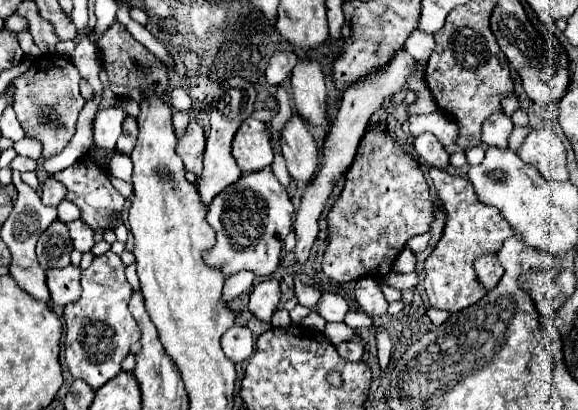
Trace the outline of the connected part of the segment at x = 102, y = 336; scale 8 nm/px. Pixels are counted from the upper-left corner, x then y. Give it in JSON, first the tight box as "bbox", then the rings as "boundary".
{"bbox":[65,251,141,389],"boundary":[[[107,251],[105,255],[95,257],[91,267],[81,273],[81,289],[83,289],[81,297],[65,307],[65,361],[75,379],[83,379],[93,389],[99,389],[121,371],[121,361],[127,357],[129,347],[135,341],[139,341],[141,331],[137,327],[137,321],[129,313],[131,285],[125,279],[125,265],[119,259],[119,255]]]}

